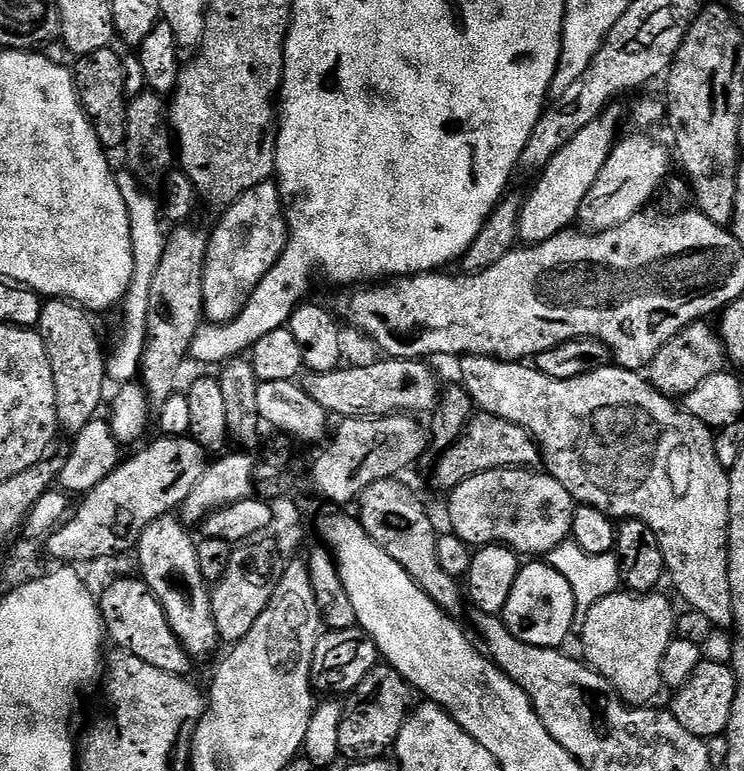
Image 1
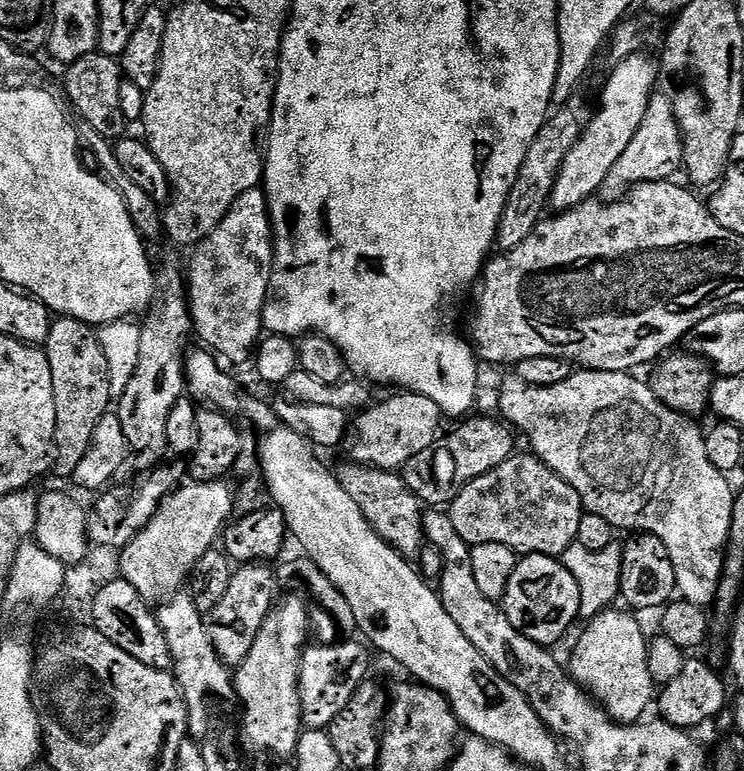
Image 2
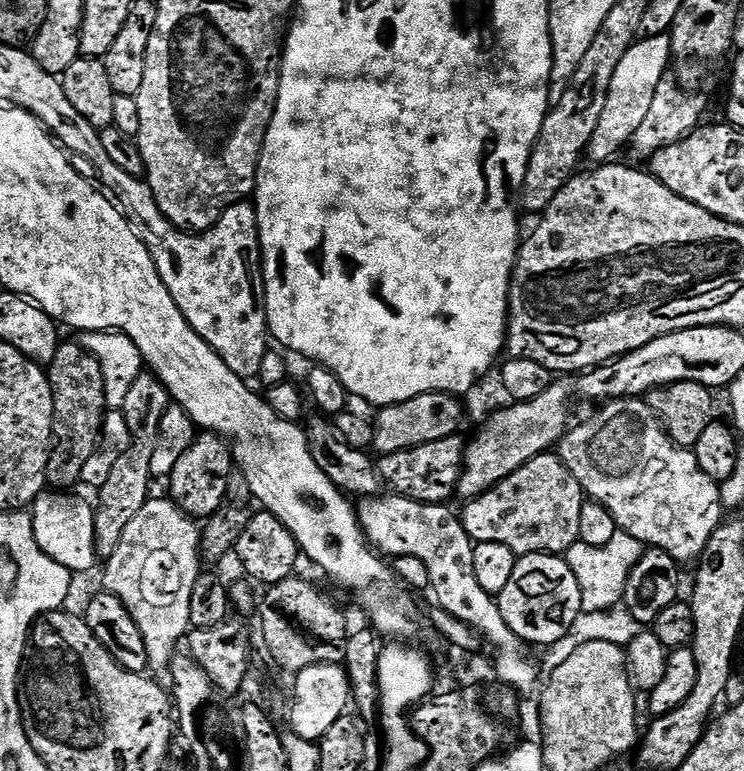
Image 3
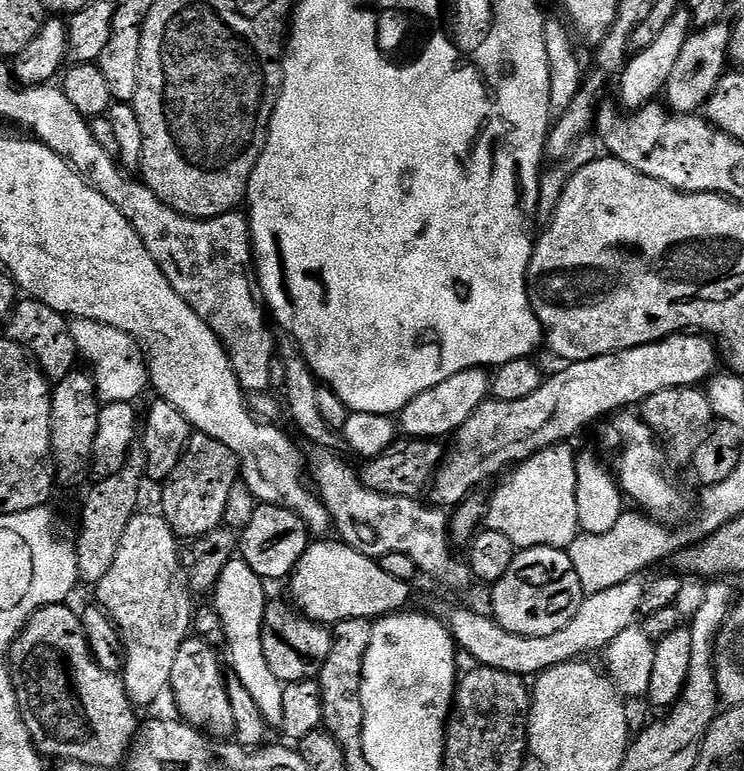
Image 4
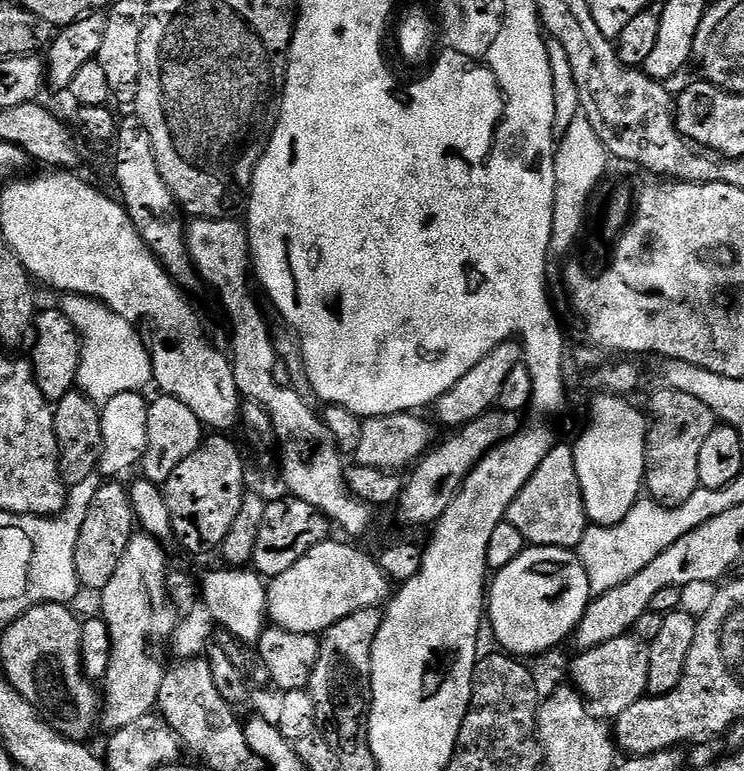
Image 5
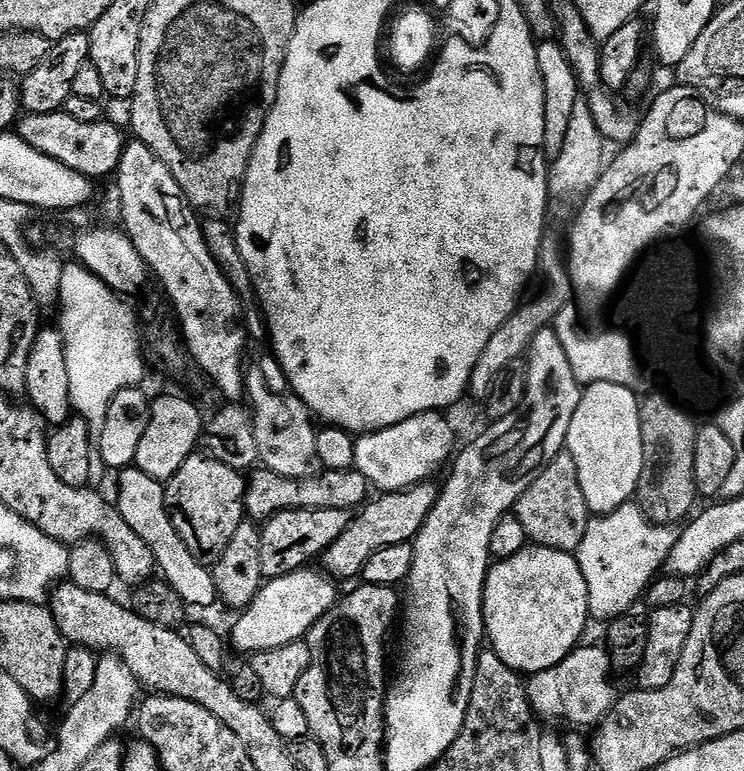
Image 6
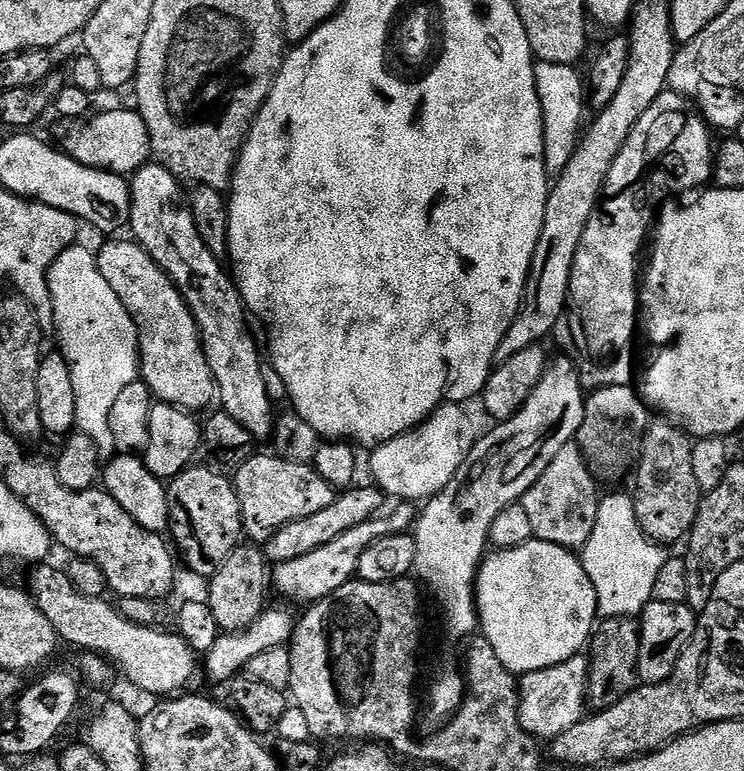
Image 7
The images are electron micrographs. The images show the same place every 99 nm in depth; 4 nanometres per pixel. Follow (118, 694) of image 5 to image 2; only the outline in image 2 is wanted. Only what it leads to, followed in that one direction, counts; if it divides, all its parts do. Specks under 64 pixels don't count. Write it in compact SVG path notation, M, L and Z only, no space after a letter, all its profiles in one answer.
M224 478L219 480L197 479L195 482L192 482L196 484L191 484L191 482L181 484L175 492L171 492L160 503L154 518L150 518L148 525L129 544L119 549L119 575L126 582L130 582L130 586L134 586L134 590L138 590L138 594L142 594L144 600L157 602L156 600L161 599L160 601L163 601L165 598L181 591L185 587L186 581L193 575L193 568L198 560L207 551L212 550L217 541L221 539L226 525L234 516L232 511L234 488L233 485L228 485L228 482Z

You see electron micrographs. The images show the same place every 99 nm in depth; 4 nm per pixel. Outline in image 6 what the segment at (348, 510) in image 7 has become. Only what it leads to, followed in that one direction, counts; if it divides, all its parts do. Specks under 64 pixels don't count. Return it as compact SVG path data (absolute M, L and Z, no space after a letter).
M286 510L263 521L260 528L262 576L284 576L311 565L315 556L323 557L328 547L342 538L352 517L353 513L346 510Z

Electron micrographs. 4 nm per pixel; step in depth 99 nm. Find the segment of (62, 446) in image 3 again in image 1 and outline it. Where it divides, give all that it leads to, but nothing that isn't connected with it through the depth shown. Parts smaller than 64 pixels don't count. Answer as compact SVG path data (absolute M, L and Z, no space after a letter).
M52 298L44 304L38 325L54 374L56 423L69 434L80 432L82 426L97 419L99 412L96 411L104 400L104 384L109 383L106 348L100 345L100 336L91 318L89 309L73 304L71 300Z

